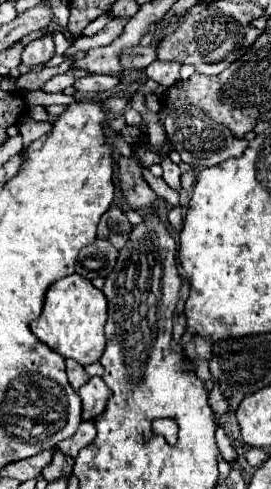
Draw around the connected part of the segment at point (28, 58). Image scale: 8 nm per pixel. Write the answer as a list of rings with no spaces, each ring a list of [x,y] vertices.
[[[42,36],[38,40],[32,40],[26,44],[22,52],[22,64],[32,68],[32,66],[42,66],[54,56],[54,42],[52,36]]]

